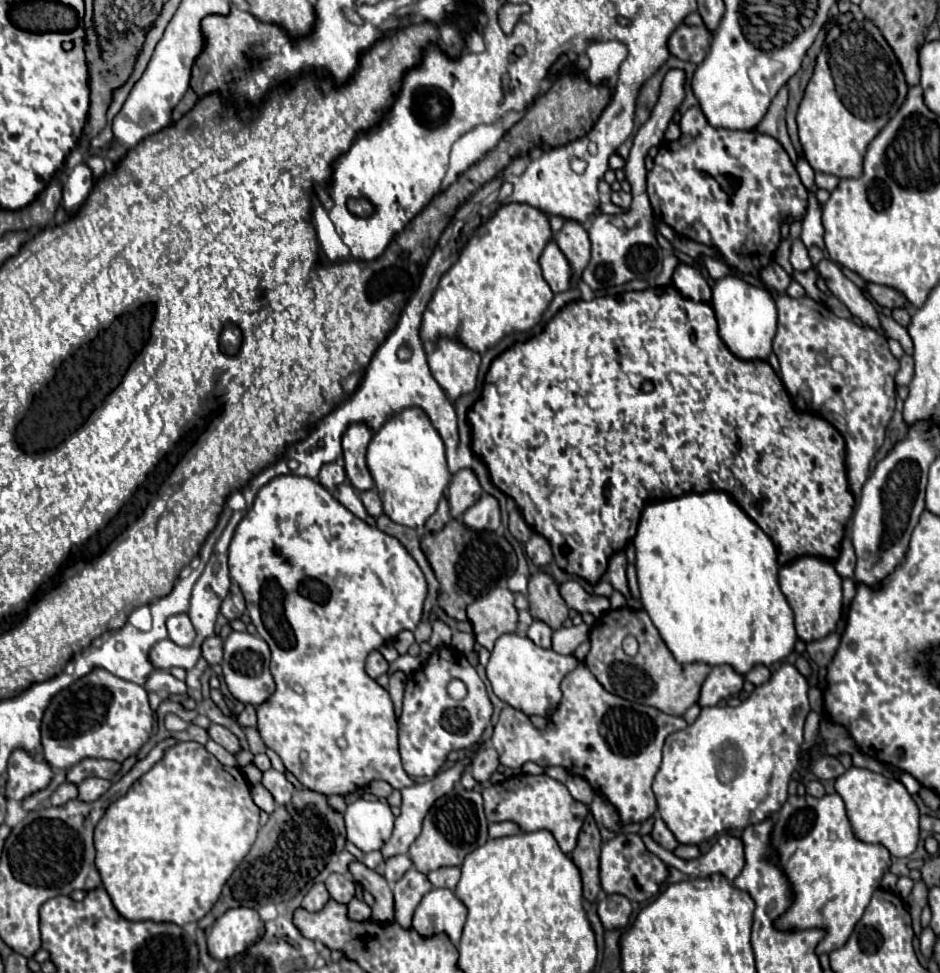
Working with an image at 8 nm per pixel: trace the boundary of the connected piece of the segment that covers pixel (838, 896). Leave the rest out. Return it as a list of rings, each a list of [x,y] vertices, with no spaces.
[[[838,793],[824,795],[822,799],[810,795],[788,797],[776,815],[772,841],[780,865],[794,887],[794,905],[776,921],[778,929],[822,927],[826,929],[826,937],[818,943],[816,953],[840,949],[860,921],[872,893],[880,887],[882,875],[889,871],[890,851],[884,845],[864,843],[854,835]]]

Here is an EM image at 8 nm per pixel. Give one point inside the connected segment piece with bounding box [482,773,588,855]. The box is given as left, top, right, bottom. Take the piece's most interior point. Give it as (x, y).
(535, 802)

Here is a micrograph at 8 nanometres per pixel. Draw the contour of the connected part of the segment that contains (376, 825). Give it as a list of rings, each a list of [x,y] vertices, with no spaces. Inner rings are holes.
[[[358,799],[346,807],[344,821],[348,841],[352,841],[364,853],[370,853],[380,849],[390,839],[394,815],[390,805],[384,801]]]

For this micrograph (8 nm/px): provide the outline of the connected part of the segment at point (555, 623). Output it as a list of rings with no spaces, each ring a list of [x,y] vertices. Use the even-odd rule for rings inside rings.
[[[536,573],[528,581],[530,613],[536,621],[544,621],[550,629],[560,629],[568,619],[568,607],[558,593],[558,585],[548,573]]]

